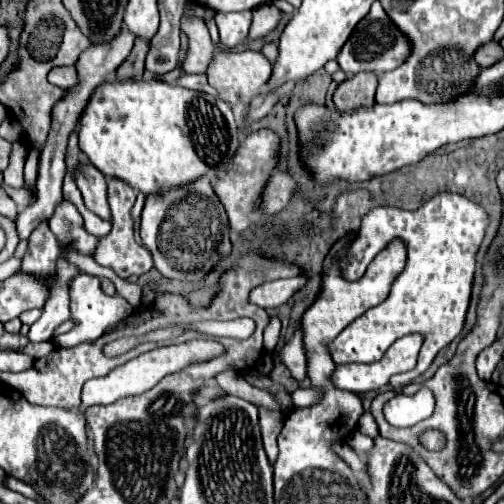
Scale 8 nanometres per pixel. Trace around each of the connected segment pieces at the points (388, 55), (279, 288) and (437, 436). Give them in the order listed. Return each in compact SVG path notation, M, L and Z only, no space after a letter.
M374 4L368 16L364 16L364 20L360 20L360 24L354 28L352 36L342 46L336 60L340 64L340 70L346 74L356 74L356 72L382 74L382 72L398 68L408 58L408 54L410 54L410 44L406 36L392 24L392 20L384 14L382 6Z
M296 276L288 280L272 280L264 282L250 290L250 304L256 304L260 308L278 308L286 304L296 292L300 292L308 282L308 276Z
M428 428L428 432L422 432L420 434L420 444L432 452L444 448L444 434L440 430L432 430Z

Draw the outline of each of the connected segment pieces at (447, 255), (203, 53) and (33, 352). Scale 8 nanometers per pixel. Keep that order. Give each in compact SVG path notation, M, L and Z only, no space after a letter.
M438 194L432 200L428 200L422 208L418 208L416 212L408 212L408 210L398 210L398 208L374 208L370 210L364 218L362 218L362 228L358 232L358 238L352 242L350 250L348 250L348 258L346 258L346 266L342 268L344 278L348 280L356 280L360 276L364 276L366 266L372 262L372 258L388 246L390 240L400 238L406 242L408 248L408 260L406 260L406 268L404 272L394 280L390 296L366 310L362 316L358 316L350 326L346 326L328 346L330 356L336 364L348 364L348 362L376 362L384 356L384 352L388 350L388 346L392 342L396 342L402 336L408 334L422 334L424 336L424 344L420 348L420 360L416 364L414 370L404 372L404 374L396 374L390 378L390 386L400 392L406 384L410 384L414 378L418 378L424 370L428 370L428 366L432 364L434 356L448 346L462 330L464 326L464 318L466 318L466 310L468 310L468 302L470 302L470 292L472 292L472 278L474 278L474 264L476 264L476 252L480 248L480 242L484 238L484 230L488 226L488 214L484 212L482 206L470 202L464 196L458 194Z
M182 18L182 32L188 36L188 56L182 62L182 70L188 74L198 74L206 72L206 66L212 60L214 54L214 44L210 40L206 22L200 18Z
M38 342L38 344L28 344L26 348L22 348L20 352L32 356L32 358L42 358L42 356L48 356L52 352L52 342Z

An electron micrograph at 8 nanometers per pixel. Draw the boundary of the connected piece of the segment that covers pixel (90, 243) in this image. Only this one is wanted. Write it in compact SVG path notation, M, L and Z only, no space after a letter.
M62 200L54 208L54 214L50 218L50 230L58 238L62 254L68 250L78 250L78 252L88 254L88 256L94 254L98 238L84 230L82 216L72 202Z

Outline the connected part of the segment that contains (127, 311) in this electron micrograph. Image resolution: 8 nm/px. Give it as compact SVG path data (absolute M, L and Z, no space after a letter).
M78 272L68 282L68 290L70 290L70 312L72 312L70 320L74 322L74 326L72 326L70 332L58 336L58 346L60 348L72 348L72 346L78 346L80 342L96 340L96 336L100 336L108 328L114 328L120 320L126 320L134 310L120 294L106 296L100 290L100 280L96 276L92 276L92 274Z

